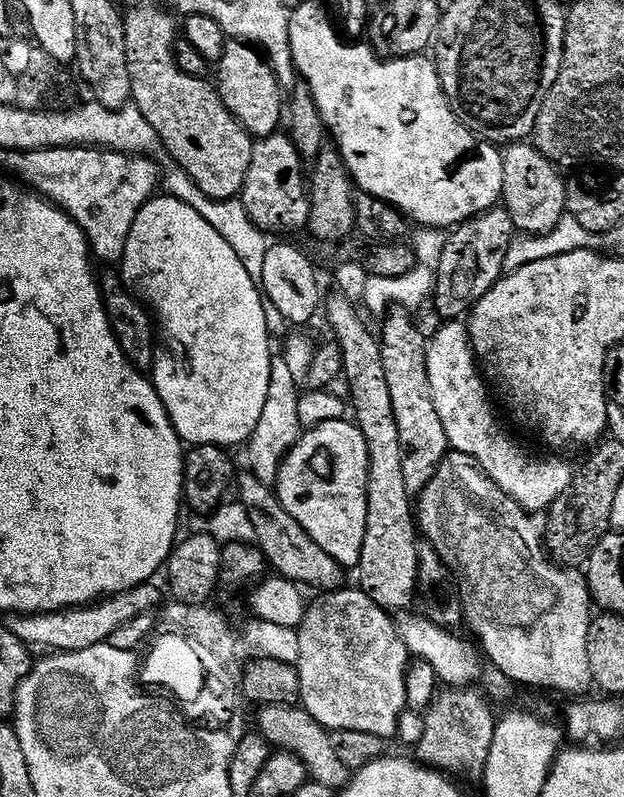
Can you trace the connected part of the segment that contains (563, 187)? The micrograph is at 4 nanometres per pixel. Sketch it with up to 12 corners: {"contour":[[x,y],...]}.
{"contour":[[539,147],[507,149],[502,200],[521,233],[557,228],[570,192]]}

